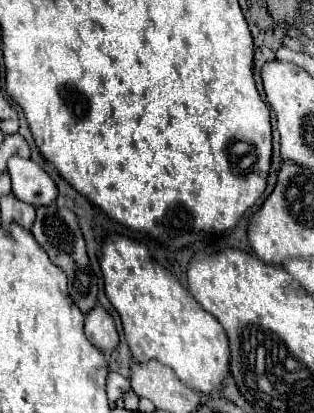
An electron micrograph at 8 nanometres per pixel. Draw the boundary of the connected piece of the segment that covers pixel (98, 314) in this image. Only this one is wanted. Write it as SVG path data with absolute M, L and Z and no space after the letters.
M96 304L86 314L84 332L86 332L88 340L94 346L100 346L100 350L104 350L106 354L118 346L118 330L116 330L116 324L114 324L112 316L100 304Z

